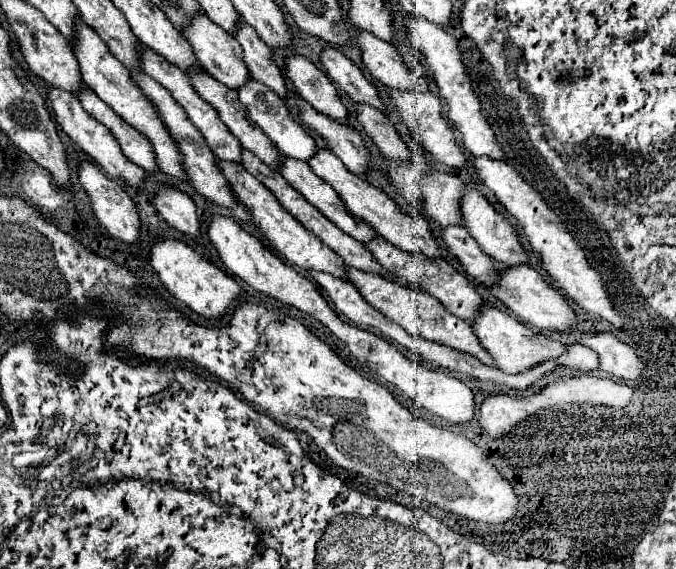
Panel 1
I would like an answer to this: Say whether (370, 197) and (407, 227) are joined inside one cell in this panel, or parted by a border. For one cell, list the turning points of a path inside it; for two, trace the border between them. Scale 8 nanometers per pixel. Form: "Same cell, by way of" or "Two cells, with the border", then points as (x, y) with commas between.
Same cell, by way of (402, 221)

